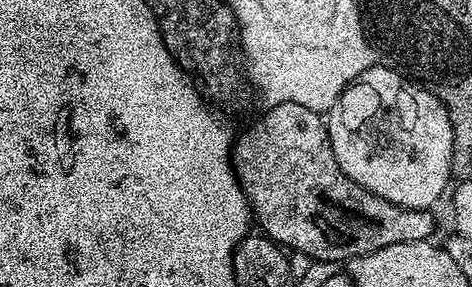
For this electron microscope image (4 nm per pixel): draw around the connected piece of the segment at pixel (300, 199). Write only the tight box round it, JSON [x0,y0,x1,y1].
[236,107,436,264]

